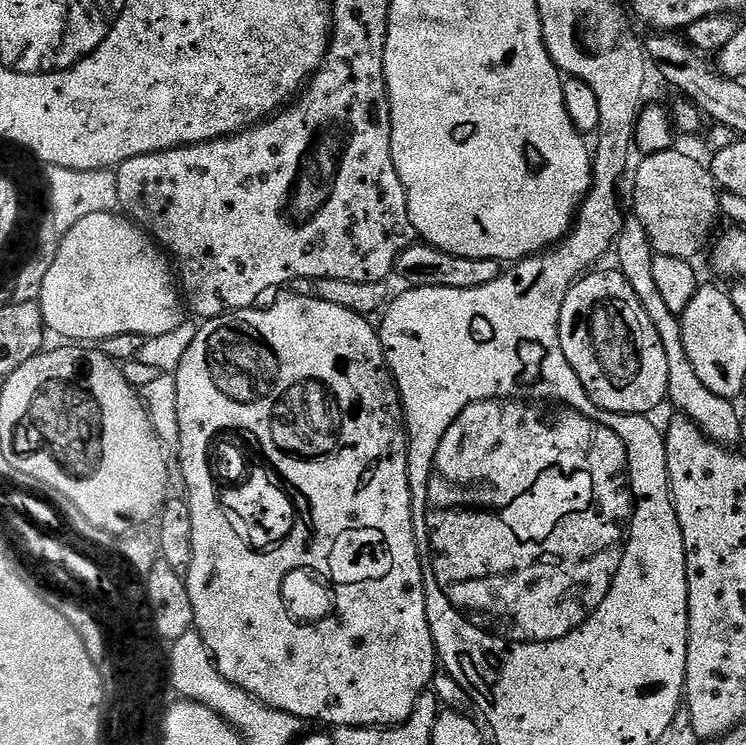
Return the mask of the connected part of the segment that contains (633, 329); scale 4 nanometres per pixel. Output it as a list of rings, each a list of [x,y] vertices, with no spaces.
[[[592,270],[581,276],[562,302],[562,354],[566,354],[566,362],[574,366],[574,374],[578,374],[586,394],[590,394],[597,408],[623,416],[648,416],[660,403],[668,400],[670,366],[666,366],[666,350],[662,350],[662,338],[658,338],[654,322],[650,322],[646,310],[642,310],[642,302],[638,302],[638,294],[634,294],[630,282],[626,282],[619,270],[600,271]]]

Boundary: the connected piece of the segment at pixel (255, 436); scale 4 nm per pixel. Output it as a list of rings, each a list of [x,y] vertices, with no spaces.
[[[312,294],[284,296],[277,304],[272,304],[269,308],[260,307],[228,310],[223,316],[215,316],[213,320],[203,321],[196,329],[194,342],[190,342],[190,350],[186,350],[186,358],[182,358],[182,362],[176,367],[174,373],[178,398],[178,430],[180,431],[178,455],[182,466],[184,491],[190,506],[190,518],[194,518],[192,561],[186,573],[190,606],[194,606],[194,628],[206,642],[222,678],[246,690],[246,694],[258,698],[266,706],[274,710],[282,710],[286,714],[294,714],[302,722],[317,720],[320,724],[332,724],[331,726],[336,728],[390,728],[410,718],[410,714],[416,708],[416,703],[420,701],[421,696],[425,695],[433,676],[438,671],[434,638],[430,634],[430,622],[426,618],[424,571],[420,565],[418,546],[414,538],[412,495],[408,477],[408,429],[404,422],[403,407],[396,406],[400,404],[400,393],[396,390],[394,377],[389,372],[388,365],[384,363],[384,348],[380,345],[380,333],[370,328],[366,316],[359,316],[350,310],[342,310],[342,306],[334,306],[325,300],[317,300]]]

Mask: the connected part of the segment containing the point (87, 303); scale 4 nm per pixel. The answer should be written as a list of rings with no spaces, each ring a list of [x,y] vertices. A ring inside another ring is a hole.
[[[116,212],[90,214],[90,218],[82,218],[78,226],[63,233],[53,265],[41,282],[38,303],[44,315],[45,329],[49,333],[57,332],[58,335],[65,336],[68,339],[65,341],[68,342],[102,342],[118,334],[147,338],[170,334],[174,326],[182,323],[182,296],[178,291],[173,265],[147,232],[137,227],[131,219]]]

